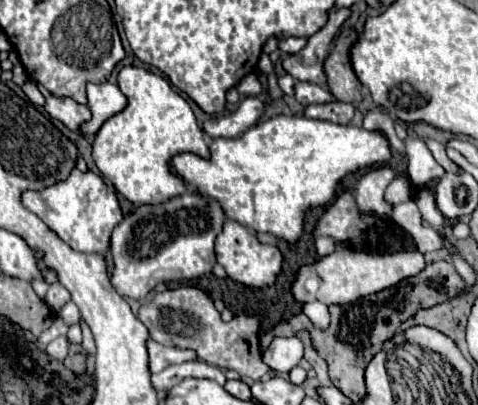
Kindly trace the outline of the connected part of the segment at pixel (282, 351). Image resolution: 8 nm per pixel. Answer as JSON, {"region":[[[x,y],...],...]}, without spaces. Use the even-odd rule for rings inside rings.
{"region":[[[277,337],[263,353],[263,363],[277,373],[289,373],[303,359],[303,345],[297,337]]]}

